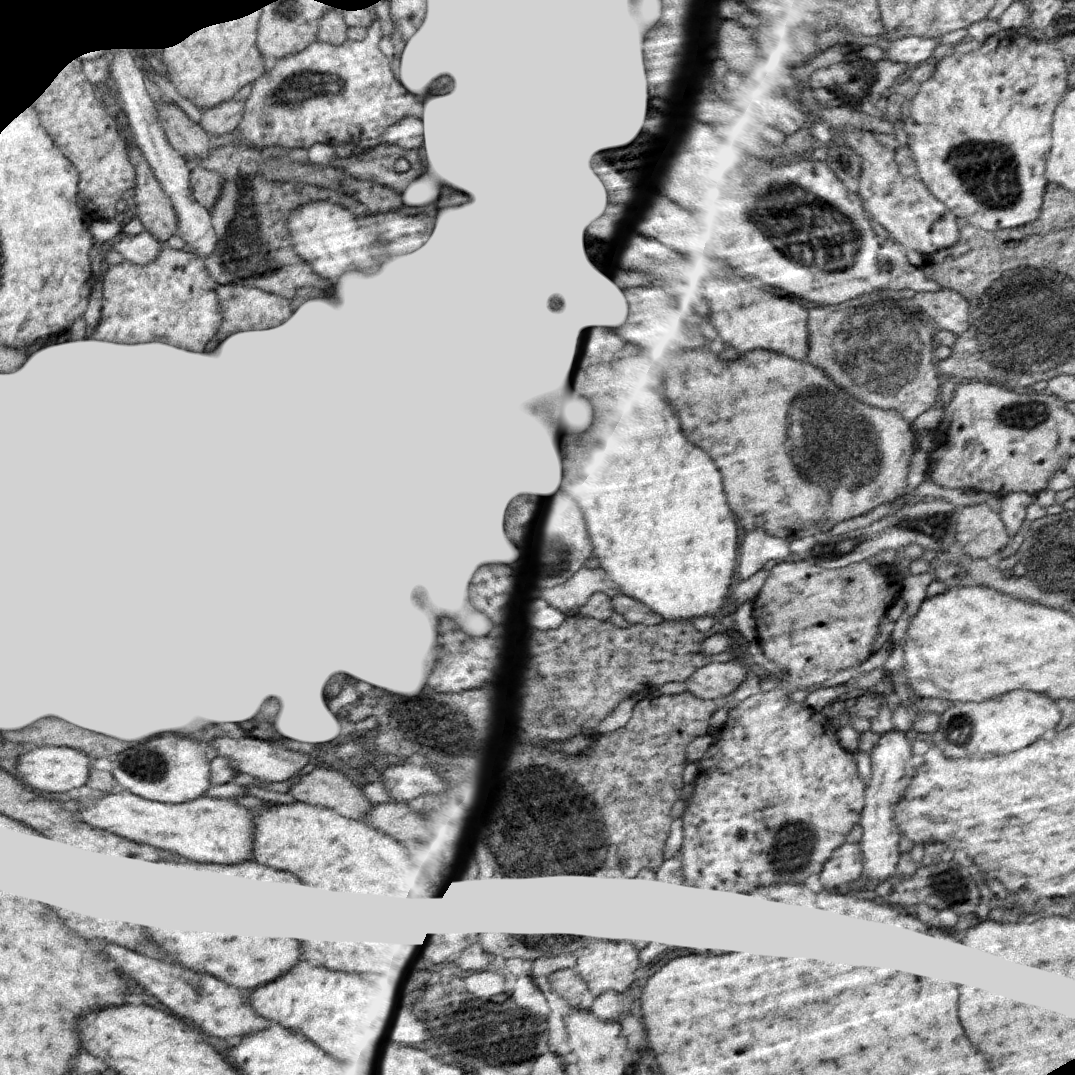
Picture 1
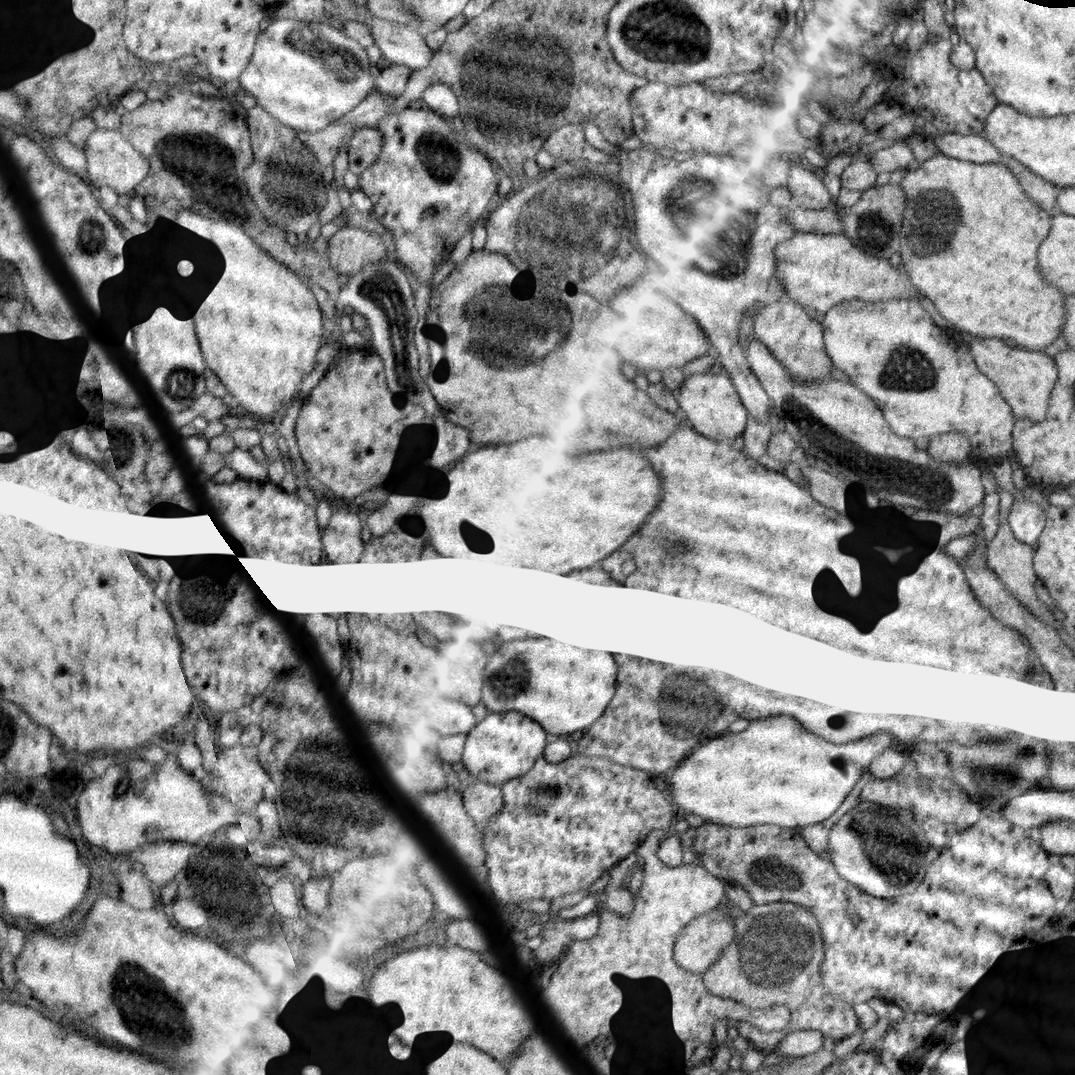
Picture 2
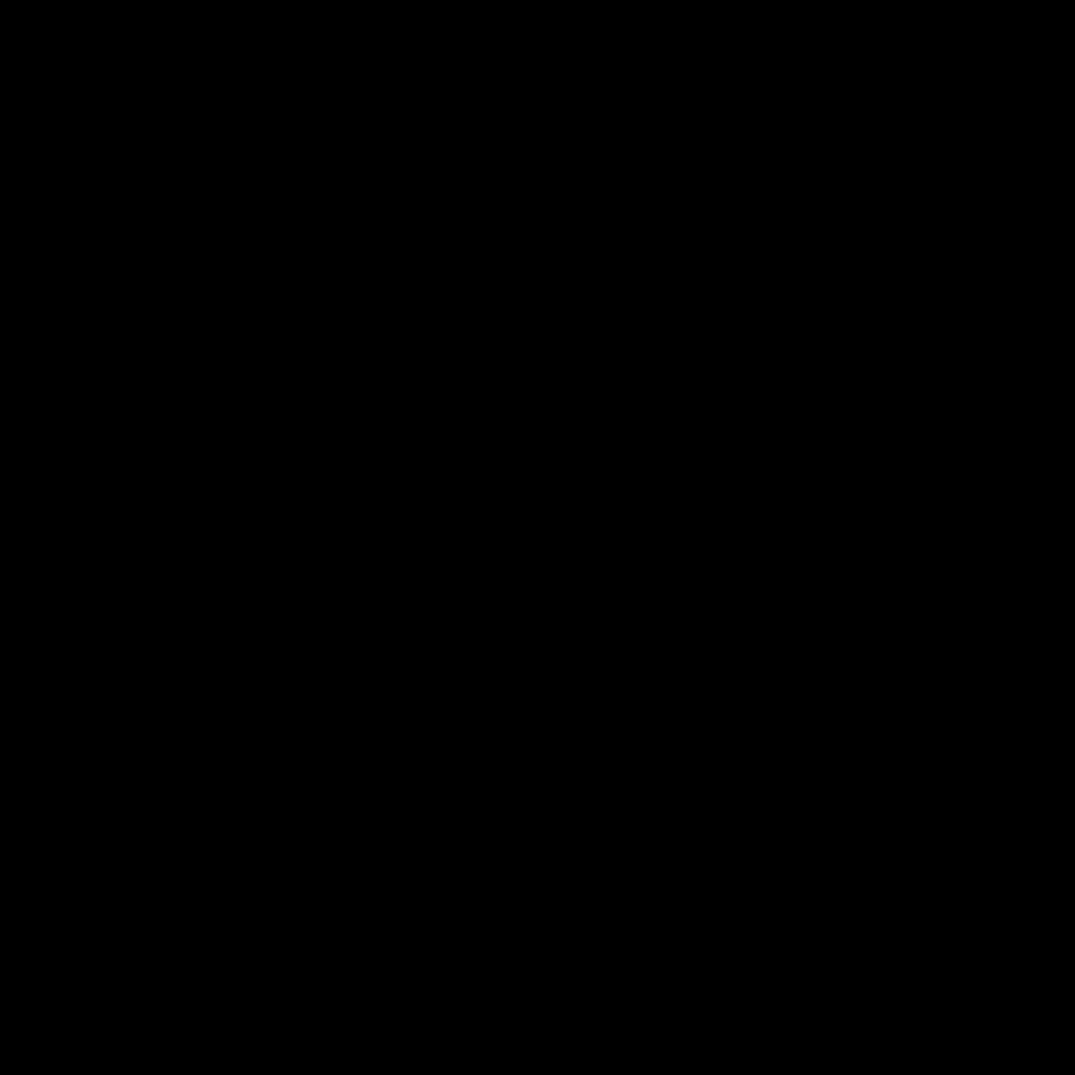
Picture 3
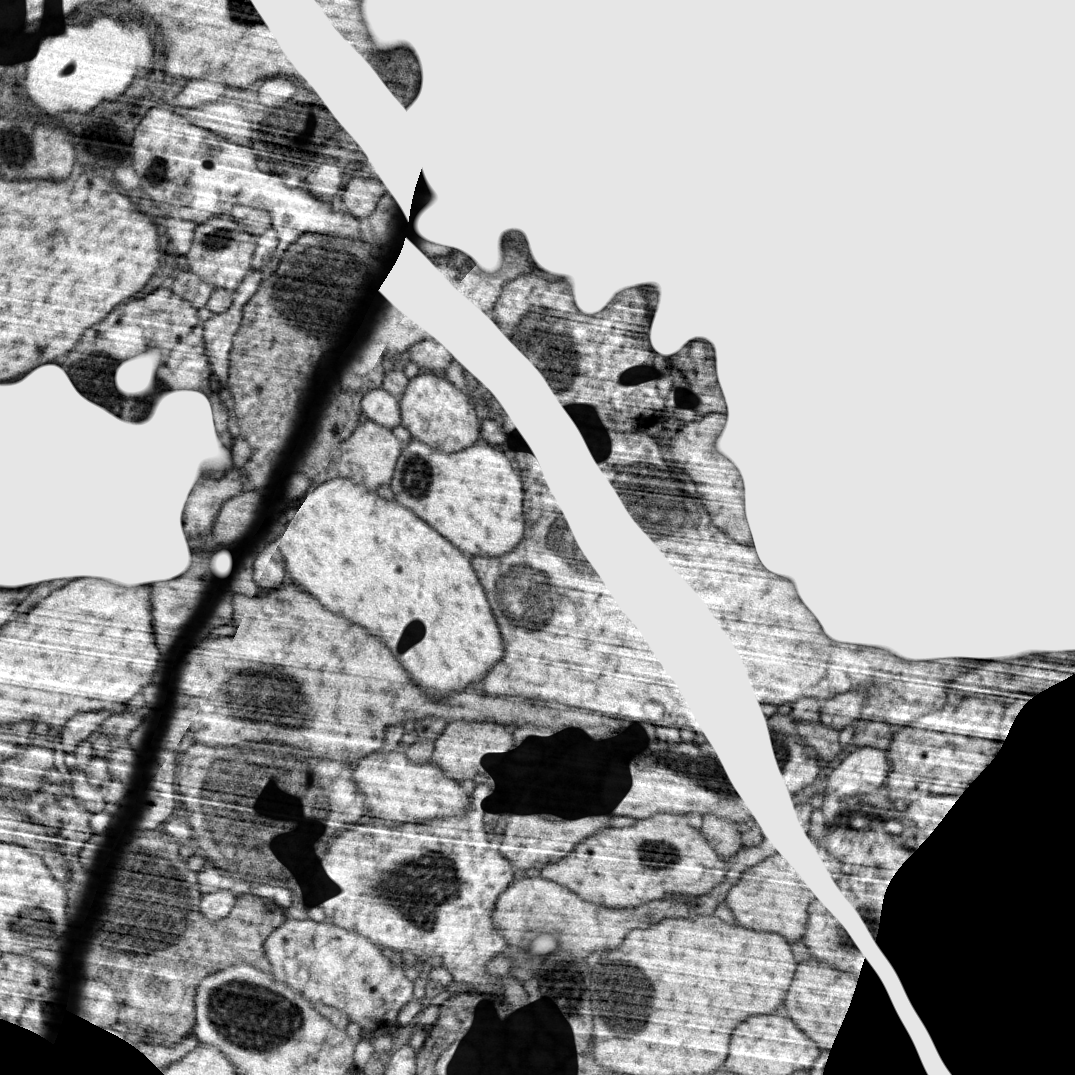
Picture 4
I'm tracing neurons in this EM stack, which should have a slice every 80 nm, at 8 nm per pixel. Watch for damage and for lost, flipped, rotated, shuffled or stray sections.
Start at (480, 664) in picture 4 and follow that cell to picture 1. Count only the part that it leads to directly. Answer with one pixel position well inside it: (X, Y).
(660, 527)

